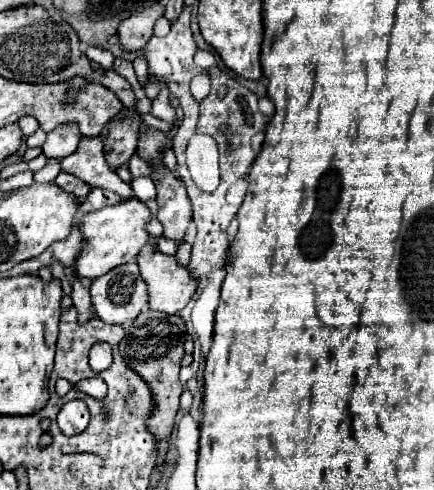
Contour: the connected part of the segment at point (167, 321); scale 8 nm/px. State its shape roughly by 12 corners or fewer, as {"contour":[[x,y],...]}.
{"contour":[[142,312],[120,354],[154,394],[166,440],[180,408],[180,314]]}

